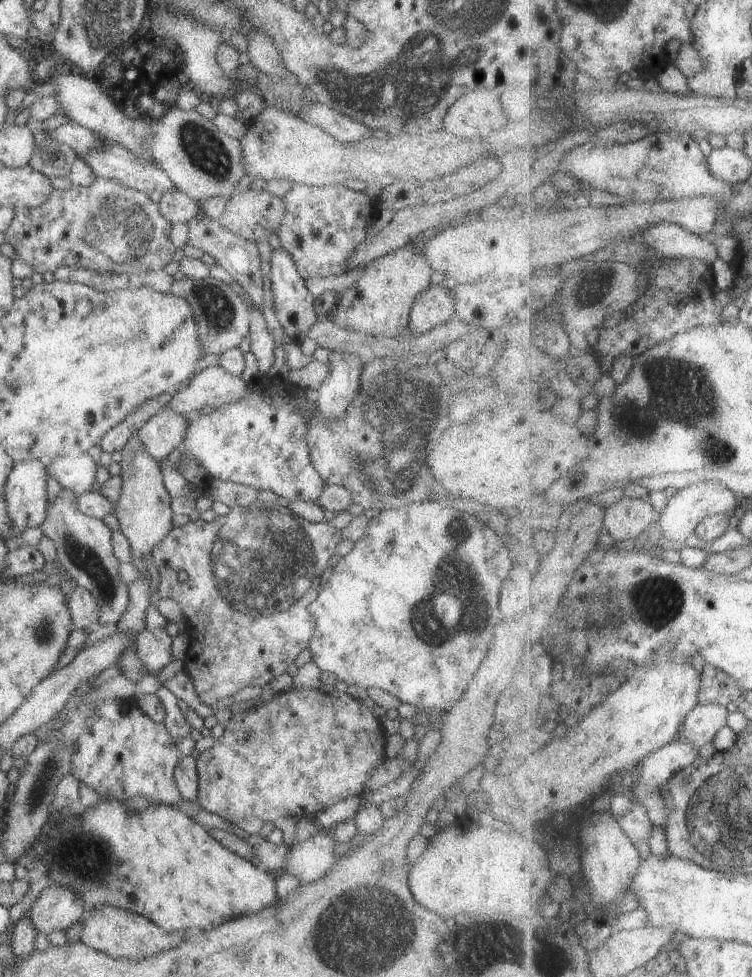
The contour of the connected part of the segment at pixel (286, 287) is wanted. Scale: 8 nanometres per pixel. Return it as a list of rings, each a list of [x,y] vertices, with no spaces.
[[[282,248],[273,250],[270,256],[270,284],[273,292],[273,309],[276,313],[276,320],[280,322],[282,330],[295,339],[297,342],[308,338],[308,333],[314,328],[316,321],[320,318],[314,310],[313,296],[308,292],[305,280],[298,274],[294,261]]]

